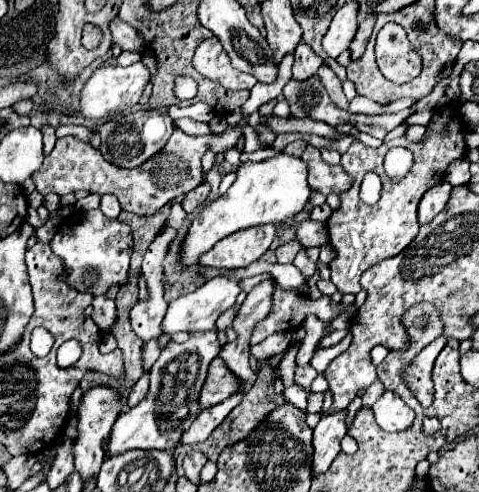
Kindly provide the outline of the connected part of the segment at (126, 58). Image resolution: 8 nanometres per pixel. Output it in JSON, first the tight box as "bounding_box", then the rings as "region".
{"bounding_box":[104,51,142,65],"region":[[[122,51],[122,55],[120,57],[110,57],[104,65],[110,65],[110,63],[118,63],[118,65],[132,65],[132,63],[136,63],[136,61],[140,61],[142,59],[142,55],[140,53],[132,53],[132,51]]]}

